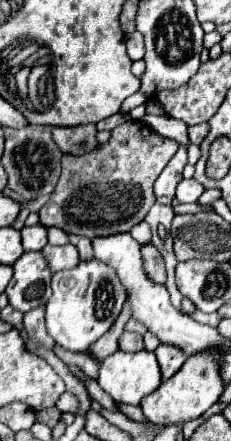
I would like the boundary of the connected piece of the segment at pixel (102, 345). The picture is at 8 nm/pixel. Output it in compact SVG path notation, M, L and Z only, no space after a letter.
M124 304L118 320L114 322L114 328L110 328L110 332L106 332L106 336L102 336L102 340L96 340L92 346L90 346L90 352L96 360L104 360L106 356L114 354L118 350L118 338L120 334L124 332L124 324L130 320L130 304Z

